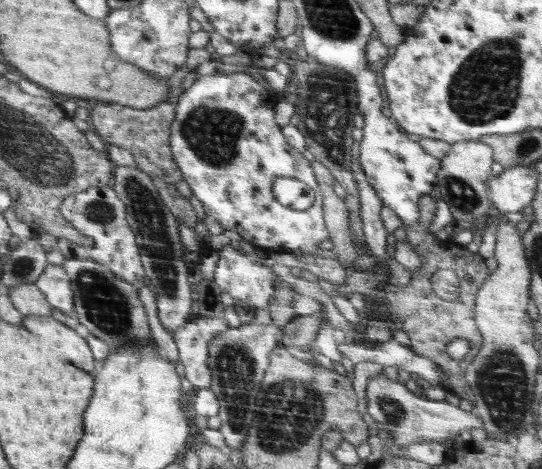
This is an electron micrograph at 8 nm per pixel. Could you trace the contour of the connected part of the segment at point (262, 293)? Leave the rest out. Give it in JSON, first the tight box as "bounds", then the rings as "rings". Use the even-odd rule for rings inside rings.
{"bounds":[215,245,280,307],"rings":[[[227,245],[222,248],[219,253],[219,260],[215,267],[216,285],[237,302],[247,303],[254,307],[269,306],[273,298],[274,282],[280,280],[272,269],[263,265],[247,255],[242,254],[239,250],[233,249]]]}

